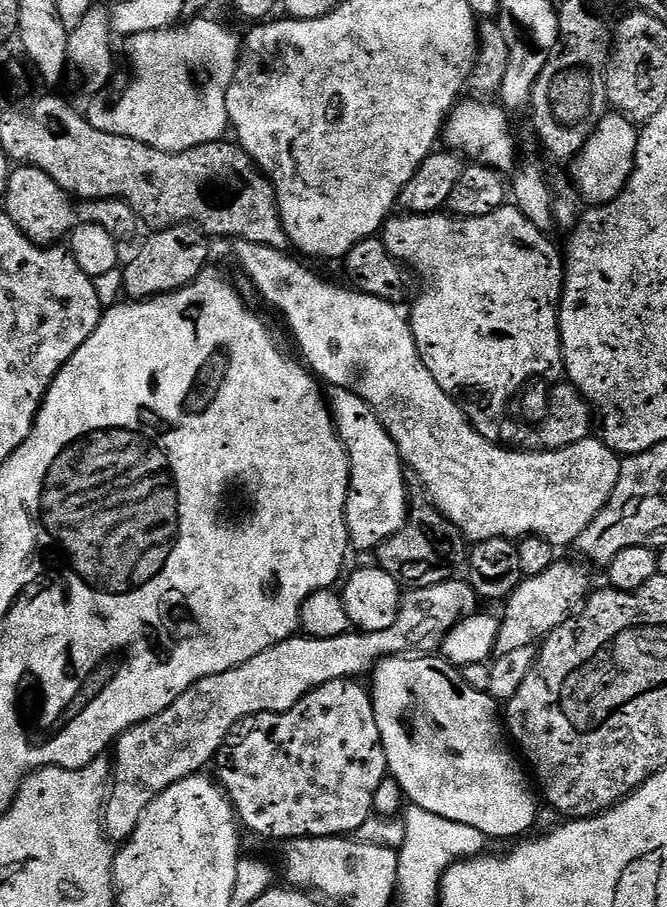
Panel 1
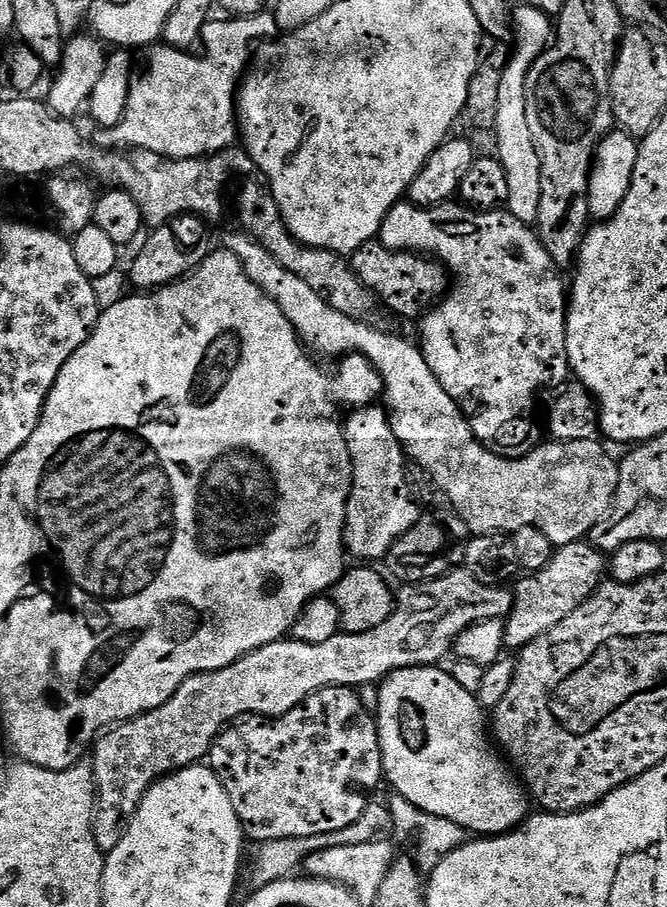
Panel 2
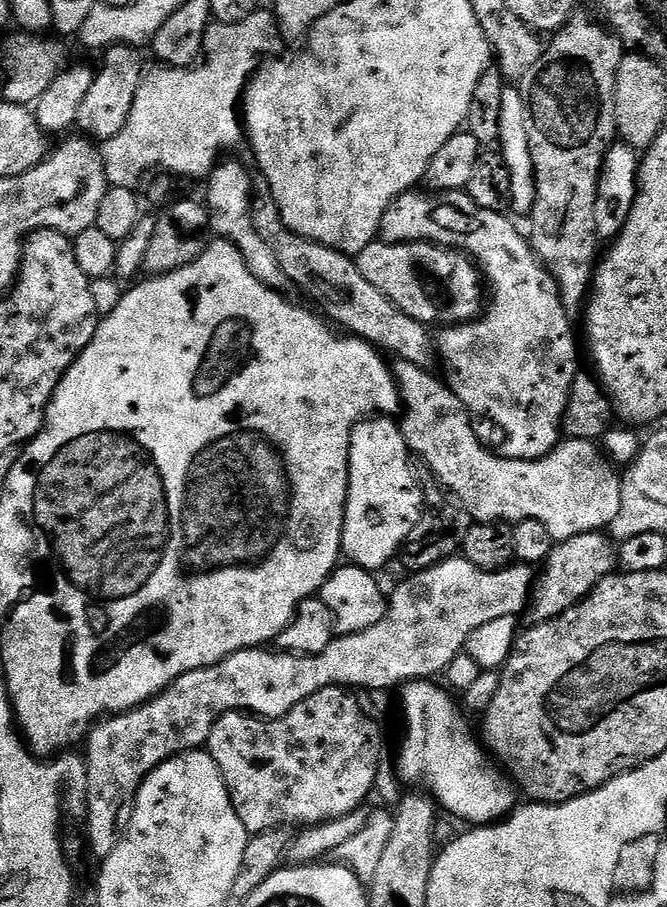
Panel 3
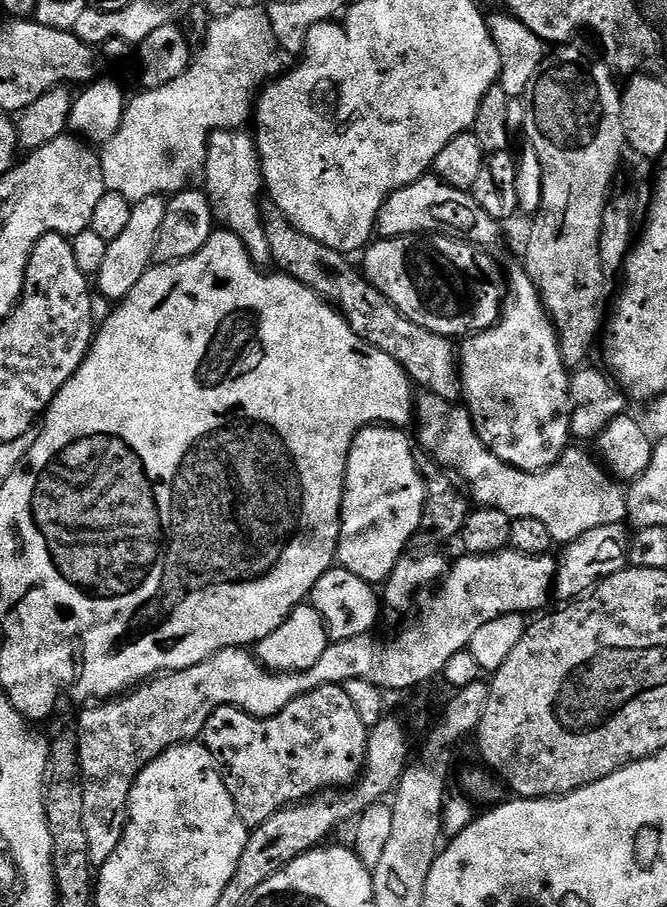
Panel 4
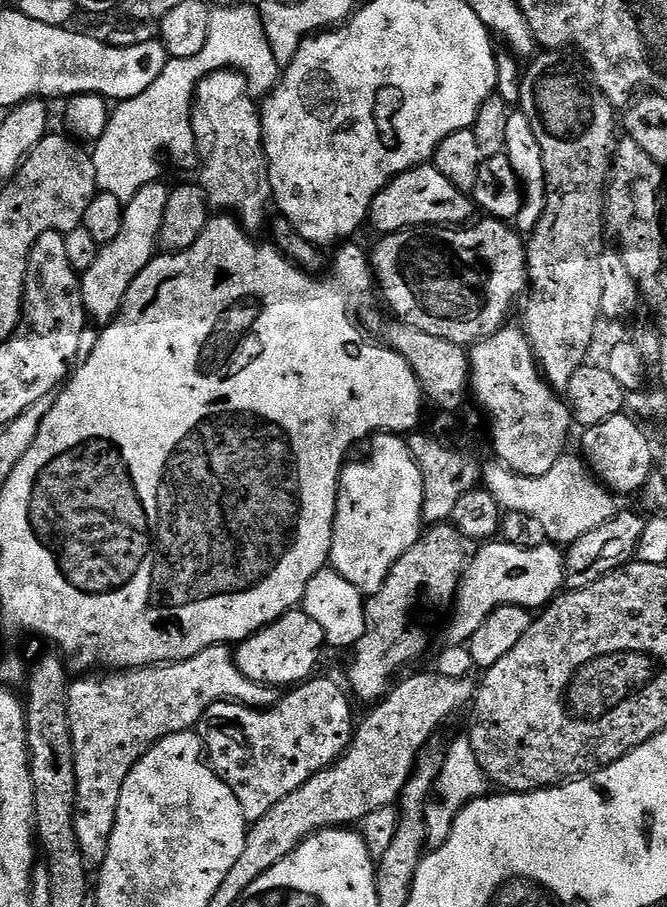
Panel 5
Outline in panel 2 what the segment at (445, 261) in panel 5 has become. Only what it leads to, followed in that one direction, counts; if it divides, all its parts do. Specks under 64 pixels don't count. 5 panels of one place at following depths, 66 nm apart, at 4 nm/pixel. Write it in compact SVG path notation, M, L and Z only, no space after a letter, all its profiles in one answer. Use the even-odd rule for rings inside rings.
M379 239L358 246L358 250L351 253L350 263L362 286L369 288L383 307L385 304L390 311L400 316L423 317L429 309L440 303L450 288L446 269L439 260L419 252L387 248Z

